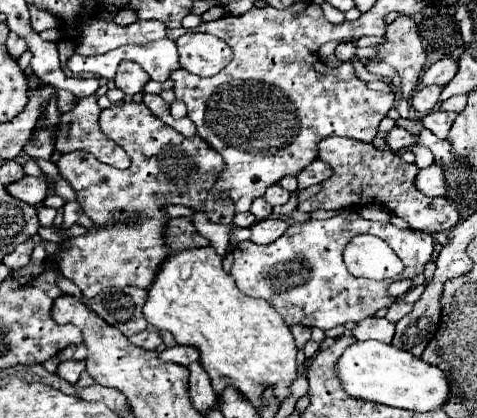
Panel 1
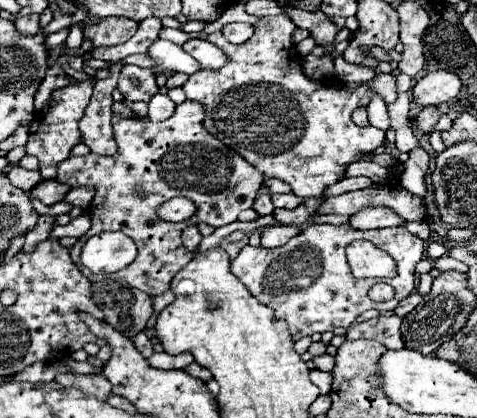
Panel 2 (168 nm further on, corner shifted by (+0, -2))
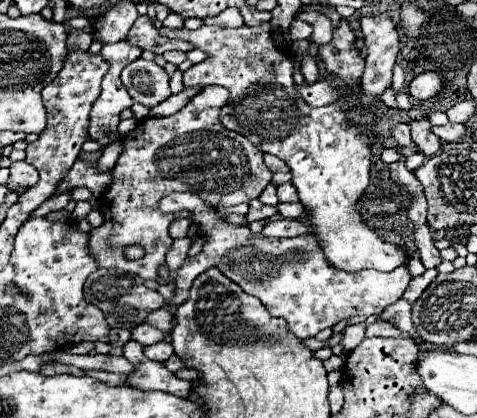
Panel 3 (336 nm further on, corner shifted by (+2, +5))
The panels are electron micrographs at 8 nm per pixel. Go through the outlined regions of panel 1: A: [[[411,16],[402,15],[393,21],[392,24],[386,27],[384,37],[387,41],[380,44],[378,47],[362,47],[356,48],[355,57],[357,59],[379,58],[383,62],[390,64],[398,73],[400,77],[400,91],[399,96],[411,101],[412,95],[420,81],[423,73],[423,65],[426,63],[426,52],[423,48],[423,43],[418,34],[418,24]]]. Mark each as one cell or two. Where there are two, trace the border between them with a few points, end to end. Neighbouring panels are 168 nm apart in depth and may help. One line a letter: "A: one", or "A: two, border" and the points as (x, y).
A: one

